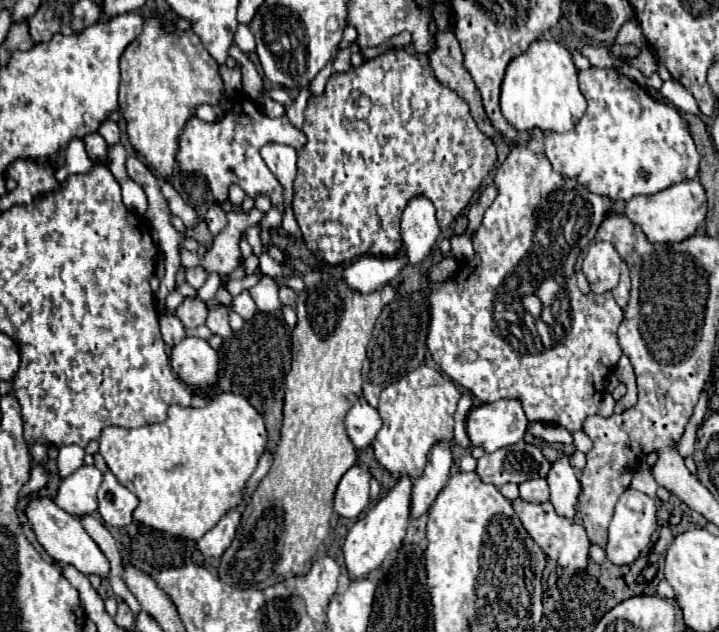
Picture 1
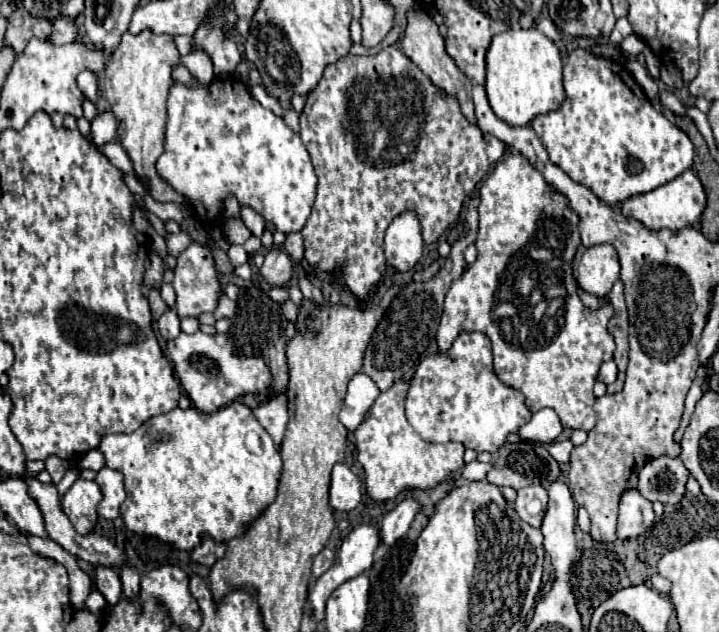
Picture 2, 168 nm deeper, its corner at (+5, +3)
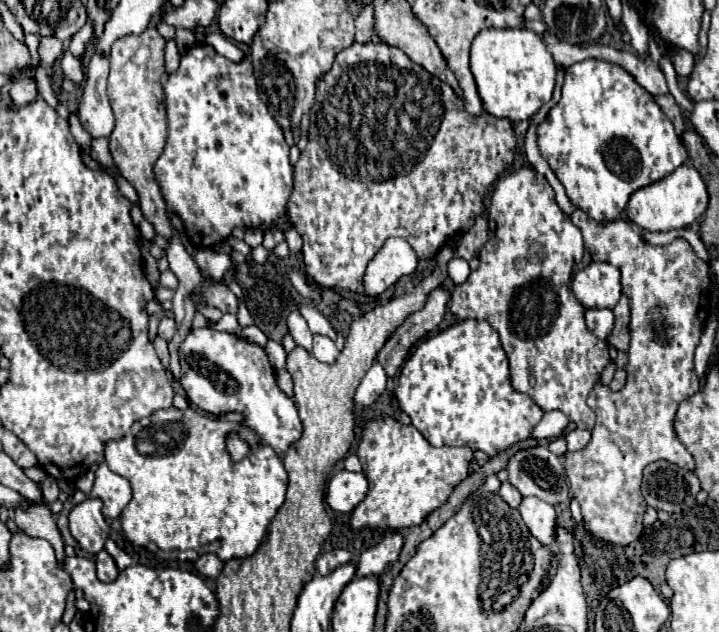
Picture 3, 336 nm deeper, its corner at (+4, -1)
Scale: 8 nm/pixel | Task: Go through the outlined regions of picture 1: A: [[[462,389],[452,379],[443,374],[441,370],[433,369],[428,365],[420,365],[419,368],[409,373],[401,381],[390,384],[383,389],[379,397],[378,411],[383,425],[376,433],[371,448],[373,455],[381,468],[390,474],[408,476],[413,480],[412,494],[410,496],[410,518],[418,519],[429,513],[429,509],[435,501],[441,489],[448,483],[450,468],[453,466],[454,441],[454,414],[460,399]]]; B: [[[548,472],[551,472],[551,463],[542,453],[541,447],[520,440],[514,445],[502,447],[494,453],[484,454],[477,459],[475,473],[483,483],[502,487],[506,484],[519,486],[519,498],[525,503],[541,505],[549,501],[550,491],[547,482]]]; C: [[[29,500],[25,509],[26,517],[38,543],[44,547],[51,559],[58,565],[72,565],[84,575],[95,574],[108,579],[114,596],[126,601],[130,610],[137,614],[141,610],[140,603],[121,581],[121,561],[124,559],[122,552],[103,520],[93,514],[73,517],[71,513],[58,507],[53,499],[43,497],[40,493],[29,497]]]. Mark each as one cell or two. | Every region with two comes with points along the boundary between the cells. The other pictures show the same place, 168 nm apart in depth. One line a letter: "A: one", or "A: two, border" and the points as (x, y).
A: two, border (452, 447), (443, 441), (436, 444), (428, 452), (426, 464), (422, 472), (413, 480)
B: two, border (546, 478), (531, 478), (518, 485)
C: two, border (79, 518), (85, 532), (109, 562), (107, 578)

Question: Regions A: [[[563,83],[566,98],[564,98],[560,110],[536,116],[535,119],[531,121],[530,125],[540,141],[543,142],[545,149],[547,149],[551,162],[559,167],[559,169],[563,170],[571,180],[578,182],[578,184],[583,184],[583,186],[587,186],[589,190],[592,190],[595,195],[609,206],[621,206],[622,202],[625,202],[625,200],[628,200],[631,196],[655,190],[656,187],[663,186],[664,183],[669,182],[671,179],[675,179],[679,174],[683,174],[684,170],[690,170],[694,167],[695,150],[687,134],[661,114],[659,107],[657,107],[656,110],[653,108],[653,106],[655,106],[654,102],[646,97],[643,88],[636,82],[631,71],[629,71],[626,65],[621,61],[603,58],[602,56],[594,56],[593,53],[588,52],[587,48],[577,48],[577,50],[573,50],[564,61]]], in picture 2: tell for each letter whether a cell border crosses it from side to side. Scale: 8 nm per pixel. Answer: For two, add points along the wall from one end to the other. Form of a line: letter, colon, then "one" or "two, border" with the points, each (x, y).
A: one

